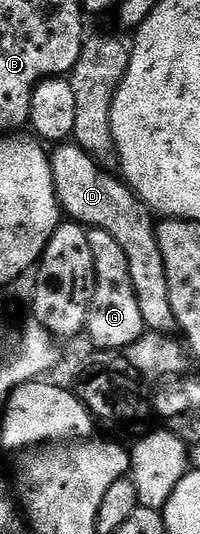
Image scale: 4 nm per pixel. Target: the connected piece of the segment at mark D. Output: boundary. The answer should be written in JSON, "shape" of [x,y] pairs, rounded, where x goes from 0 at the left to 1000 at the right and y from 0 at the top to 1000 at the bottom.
{"shape":[[[300,266],[265,277],[280,279],[255,279],[250,298],[305,399],[345,414],[570,438],[630,476],[630,491],[650,491],[650,521],[670,528],[670,551],[690,551],[690,581],[710,581],[725,616],[855,624],[885,605],[840,564],[830,498],[790,461],[765,399],[615,335],[575,337],[550,324],[515,322],[505,301],[395,270]]]}

